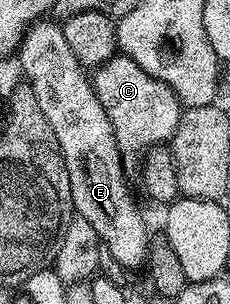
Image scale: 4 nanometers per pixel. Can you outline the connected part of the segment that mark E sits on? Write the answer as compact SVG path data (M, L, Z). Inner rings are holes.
M43 18L31 25L23 35L17 49L19 64L23 67L26 83L33 86L37 94L37 102L41 102L41 111L49 118L49 126L53 126L53 134L57 134L57 142L61 146L61 154L65 158L65 170L69 170L69 186L73 190L73 206L77 215L85 218L99 236L99 243L109 248L117 262L126 270L142 269L147 263L147 245L149 231L131 192L127 189L127 176L123 173L125 157L117 146L117 138L113 126L109 122L109 114L105 114L105 106L95 93L92 77L81 67L78 58L69 50L69 42L65 42L65 34L58 23L50 24L50 19Z

